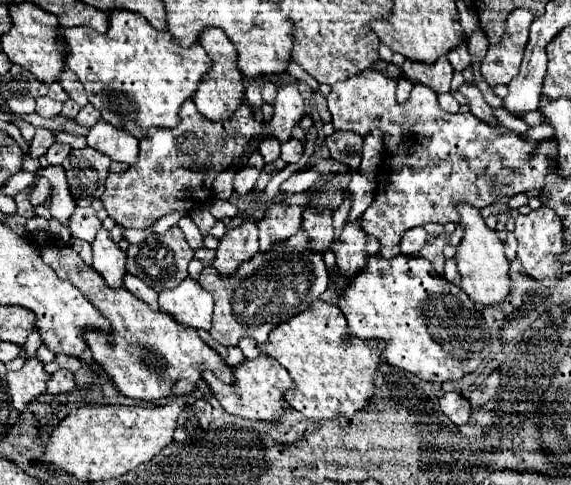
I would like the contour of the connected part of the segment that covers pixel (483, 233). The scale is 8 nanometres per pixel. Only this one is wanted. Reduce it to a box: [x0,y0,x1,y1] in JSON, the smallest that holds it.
[457,204,511,306]

